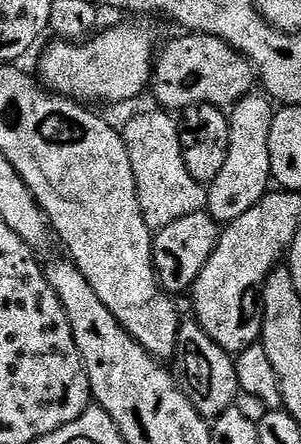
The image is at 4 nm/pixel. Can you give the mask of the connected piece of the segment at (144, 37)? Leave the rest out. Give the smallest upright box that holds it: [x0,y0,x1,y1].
[39,24,158,104]

